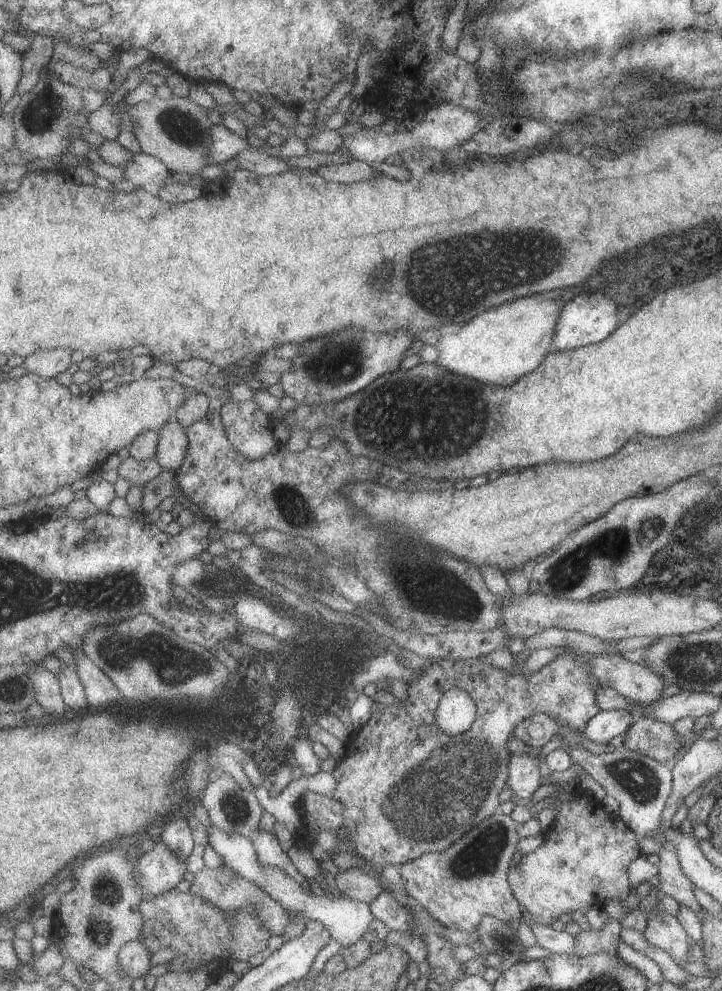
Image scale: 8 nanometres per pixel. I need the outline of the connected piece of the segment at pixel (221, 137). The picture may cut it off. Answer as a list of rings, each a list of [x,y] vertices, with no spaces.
[[[223,124],[214,126],[212,137],[214,138],[214,146],[212,147],[210,159],[213,164],[224,162],[227,165],[231,165],[235,162],[235,158],[239,153],[251,147],[245,137],[229,130]]]

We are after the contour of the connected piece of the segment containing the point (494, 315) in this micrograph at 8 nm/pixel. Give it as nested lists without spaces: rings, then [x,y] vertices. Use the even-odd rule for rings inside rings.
[[[529,296],[483,312],[471,324],[443,330],[435,347],[439,352],[436,362],[461,376],[491,385],[511,386],[543,364],[564,308],[565,303],[555,298],[541,300]]]

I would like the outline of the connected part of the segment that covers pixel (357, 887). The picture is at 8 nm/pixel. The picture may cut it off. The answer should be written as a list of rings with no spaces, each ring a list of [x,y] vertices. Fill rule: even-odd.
[[[359,868],[340,871],[335,879],[339,892],[343,892],[345,897],[369,904],[385,891],[379,878]]]

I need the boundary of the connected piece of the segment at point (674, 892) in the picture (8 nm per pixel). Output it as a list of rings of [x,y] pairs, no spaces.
[[[663,842],[658,852],[659,863],[657,876],[657,895],[667,896],[675,900],[679,905],[689,908],[695,917],[701,922],[705,910],[697,904],[693,895],[693,884],[683,875],[671,842]]]

